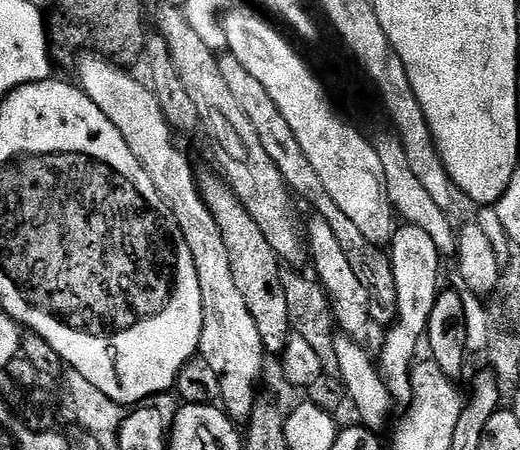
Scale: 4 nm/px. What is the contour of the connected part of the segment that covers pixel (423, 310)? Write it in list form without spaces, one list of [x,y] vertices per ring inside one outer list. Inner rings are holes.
[[[402,224],[394,231],[394,237],[388,243],[388,253],[392,272],[396,280],[396,296],[398,297],[398,316],[392,325],[385,331],[386,339],[382,342],[382,362],[380,358],[380,369],[382,378],[386,381],[386,387],[390,389],[390,397],[395,403],[409,403],[410,400],[410,371],[412,363],[415,361],[414,353],[418,350],[418,345],[423,345],[426,337],[426,325],[432,316],[432,308],[436,304],[440,293],[438,286],[438,260],[440,260],[439,250],[432,242],[432,237],[427,232],[416,226]]]

